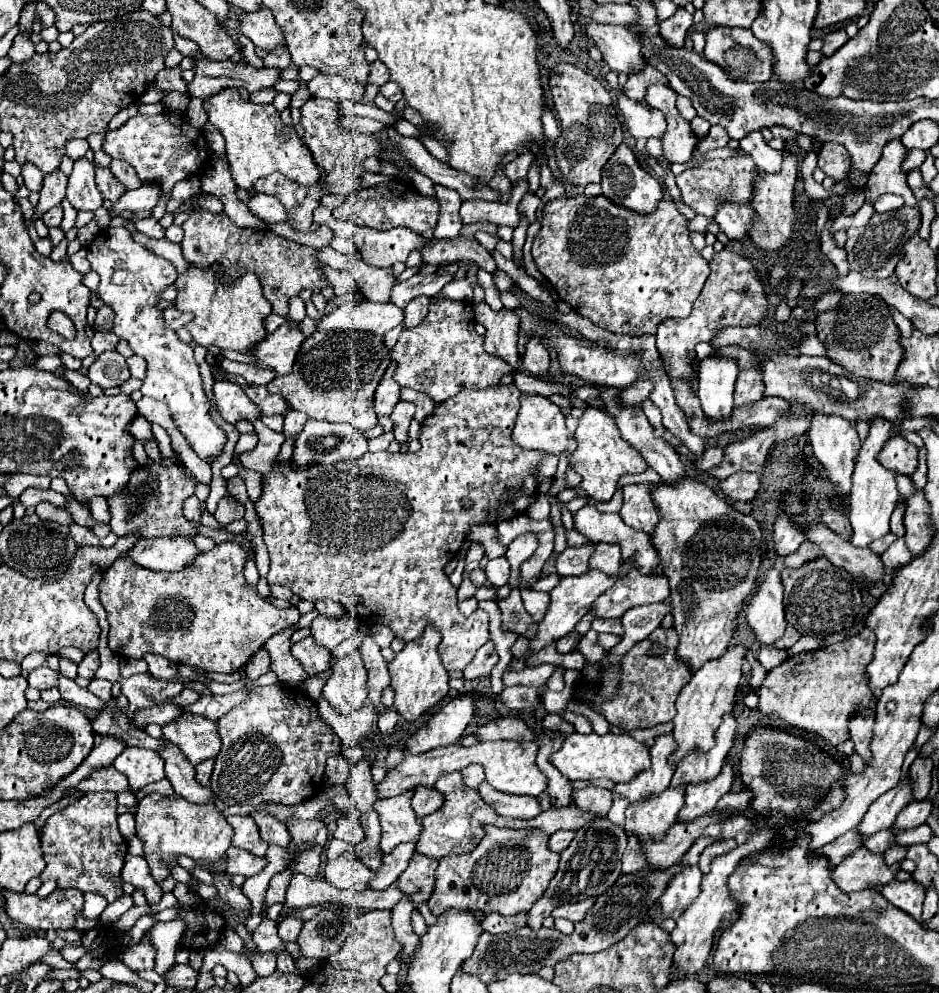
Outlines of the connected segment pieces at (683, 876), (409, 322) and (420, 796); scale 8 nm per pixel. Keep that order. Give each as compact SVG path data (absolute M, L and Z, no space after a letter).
M686 866L674 878L670 878L660 898L662 912L672 918L678 918L690 906L690 902L700 894L700 880L702 872L698 866Z
M416 296L408 302L406 306L406 316L404 316L404 326L406 328L412 328L412 326L418 326L422 322L422 318L426 316L426 310L430 306L430 298L426 296Z
M418 786L412 796L412 810L416 812L418 818L424 818L424 816L436 812L442 806L442 802L444 802L444 796L438 790Z

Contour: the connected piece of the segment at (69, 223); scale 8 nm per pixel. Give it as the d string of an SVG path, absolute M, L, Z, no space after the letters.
M64 198L61 202L62 210L64 210L64 220L62 220L62 224L60 224L60 228L62 228L62 232L68 232L72 226L74 226L74 222L76 222L76 208Z

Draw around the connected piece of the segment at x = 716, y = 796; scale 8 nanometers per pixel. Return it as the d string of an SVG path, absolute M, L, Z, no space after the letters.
M728 756L722 766L722 774L710 782L698 782L698 786L686 786L686 802L680 810L680 822L690 822L702 814L708 814L716 808L716 802L730 792L734 784L734 762Z

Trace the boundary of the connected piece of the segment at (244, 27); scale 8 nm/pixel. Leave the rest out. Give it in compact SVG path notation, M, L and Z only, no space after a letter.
M260 6L260 10L256 12L242 14L238 18L238 32L266 50L274 50L278 44L284 44L282 30L278 28L272 12L266 6Z

